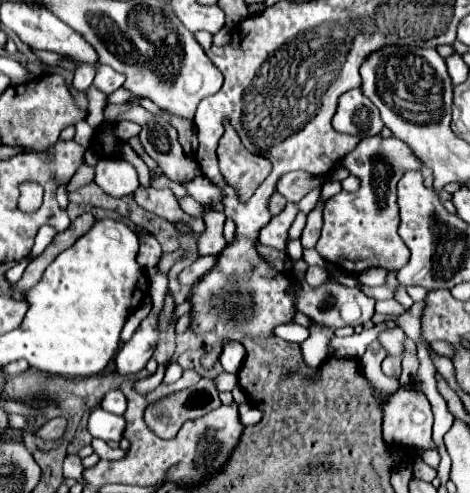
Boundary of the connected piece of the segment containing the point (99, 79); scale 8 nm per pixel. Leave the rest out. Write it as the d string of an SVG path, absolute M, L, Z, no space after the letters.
M98 66L93 80L93 85L106 94L110 94L119 89L125 82L125 76L116 70L112 70L110 66Z

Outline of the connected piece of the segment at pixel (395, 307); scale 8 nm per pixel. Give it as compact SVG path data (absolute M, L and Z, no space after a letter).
M382 300L382 302L376 302L376 312L388 314L388 316L400 316L404 308L396 300Z

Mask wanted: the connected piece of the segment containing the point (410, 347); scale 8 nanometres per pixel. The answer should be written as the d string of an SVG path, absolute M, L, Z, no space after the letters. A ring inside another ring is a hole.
M409 337L405 338L406 350L402 359L402 372L399 378L400 390L384 404L384 440L394 446L404 448L422 447L424 449L436 449L432 439L432 408L428 398L414 386L416 380L416 368L420 366L418 362L417 347Z

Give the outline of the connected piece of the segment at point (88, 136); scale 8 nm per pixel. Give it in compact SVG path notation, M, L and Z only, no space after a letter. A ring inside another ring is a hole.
M80 120L80 122L76 124L76 136L74 136L74 140L76 140L78 144L82 144L84 148L88 148L90 142L92 142L92 136L94 136L94 130L90 128L90 124L88 124L86 120Z

